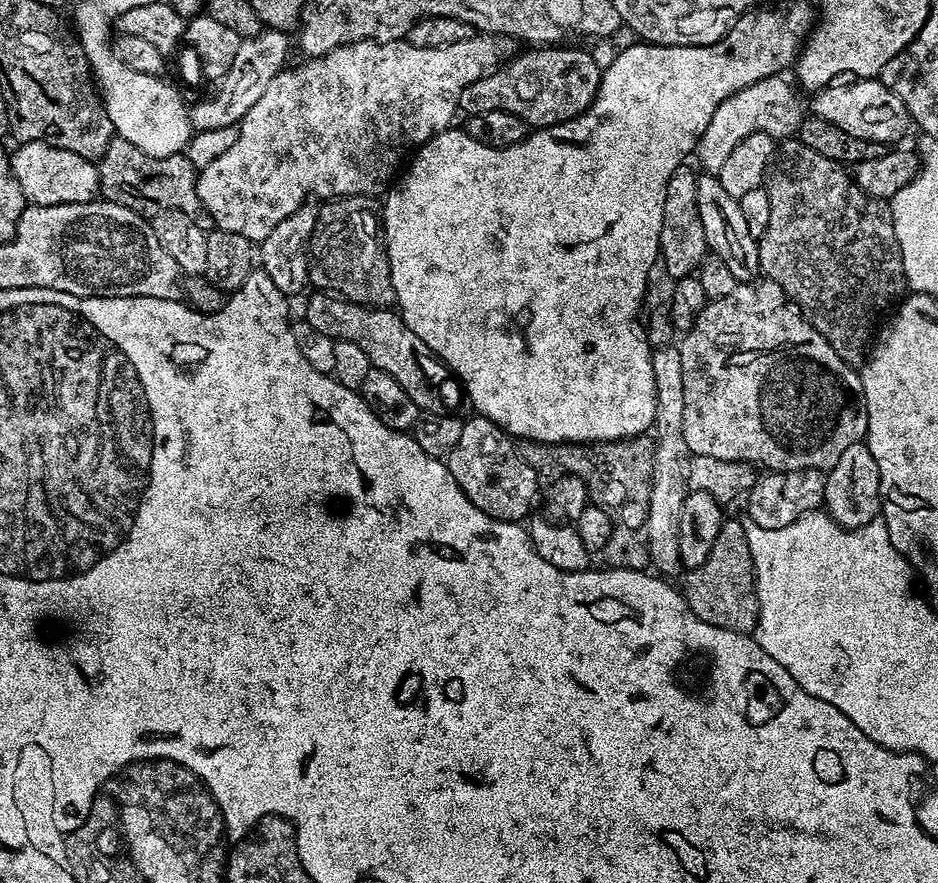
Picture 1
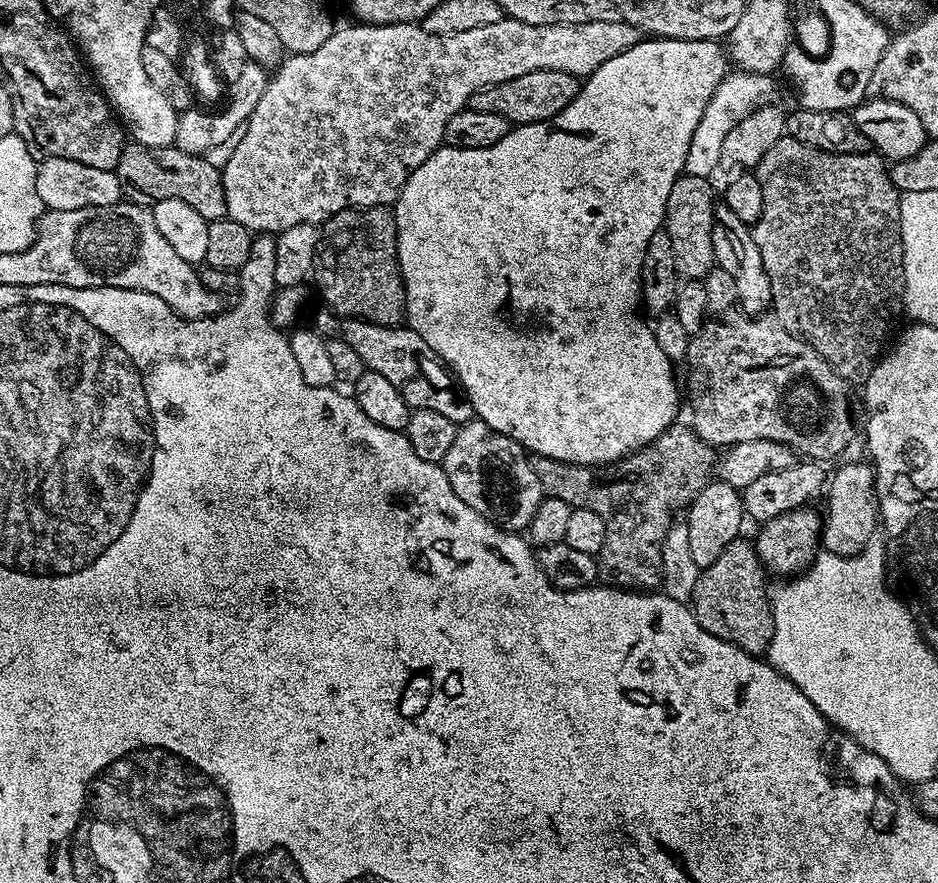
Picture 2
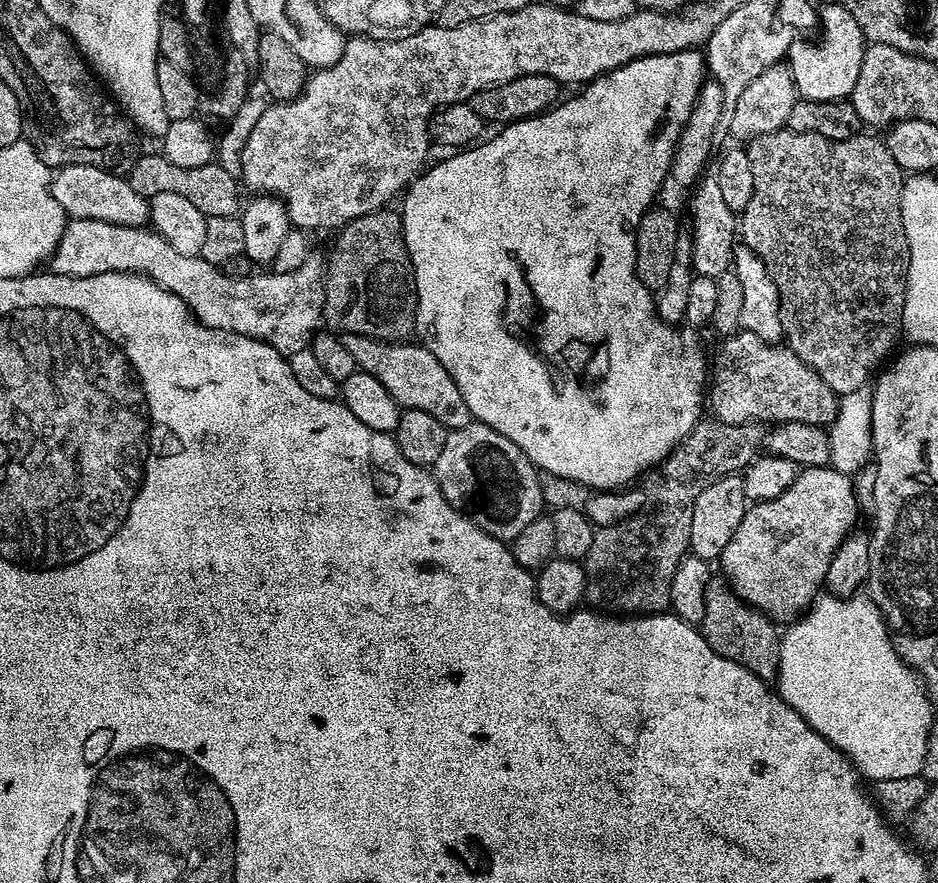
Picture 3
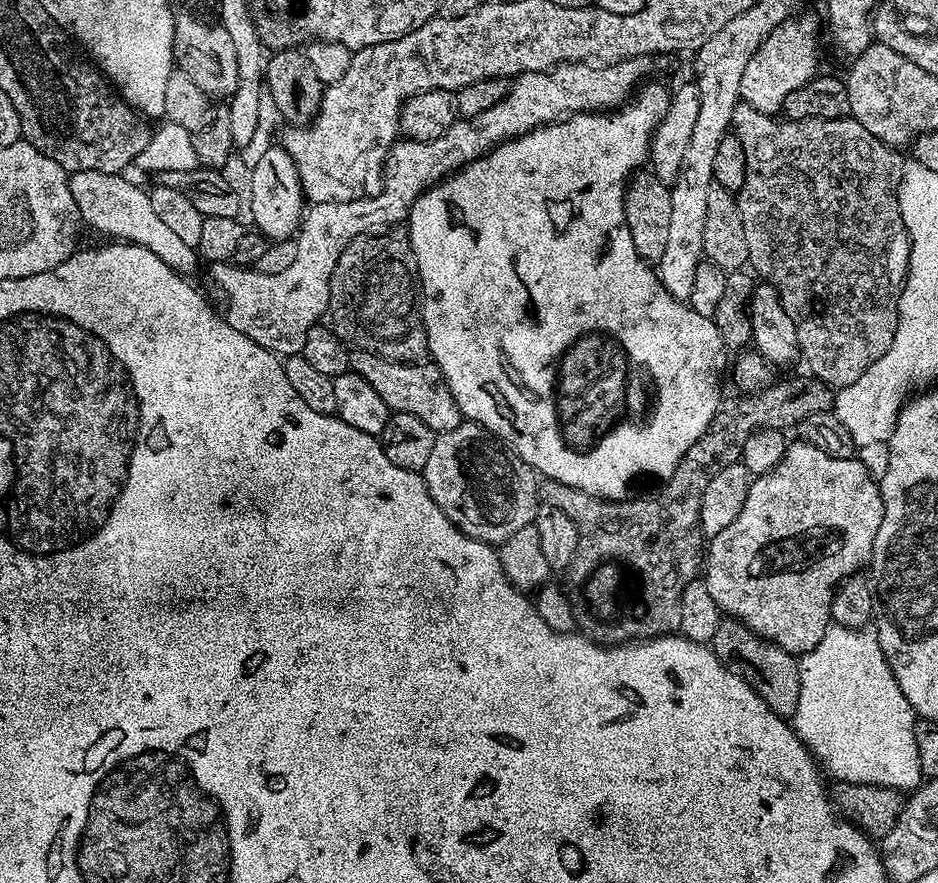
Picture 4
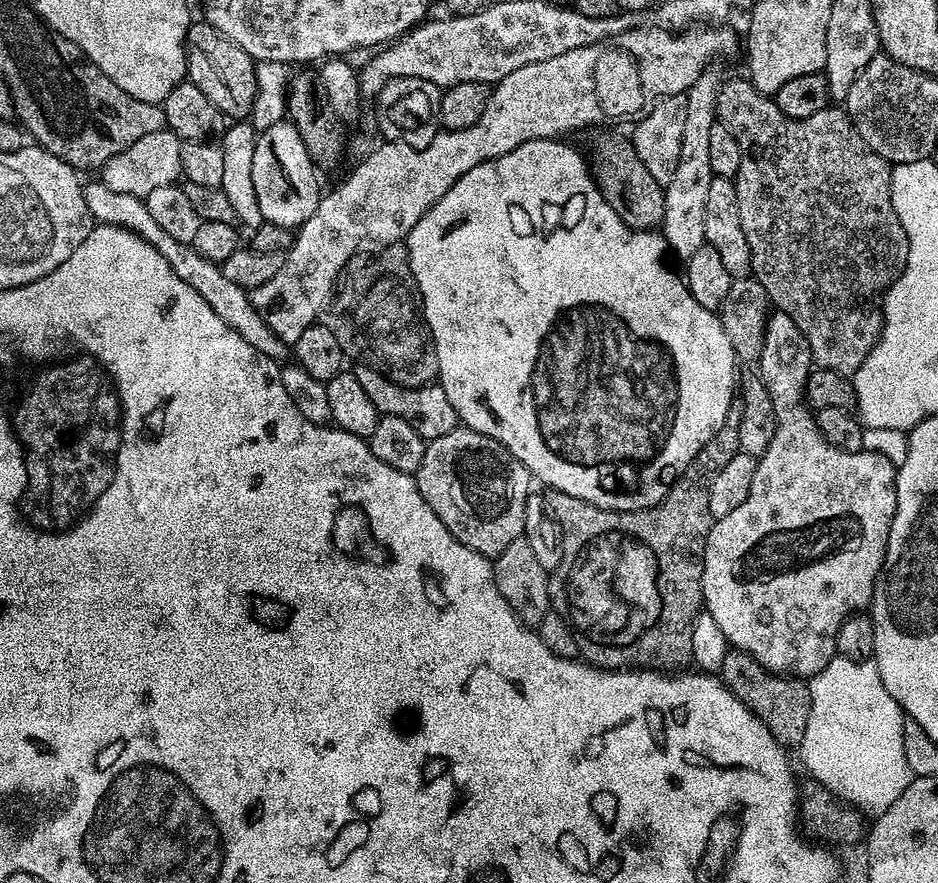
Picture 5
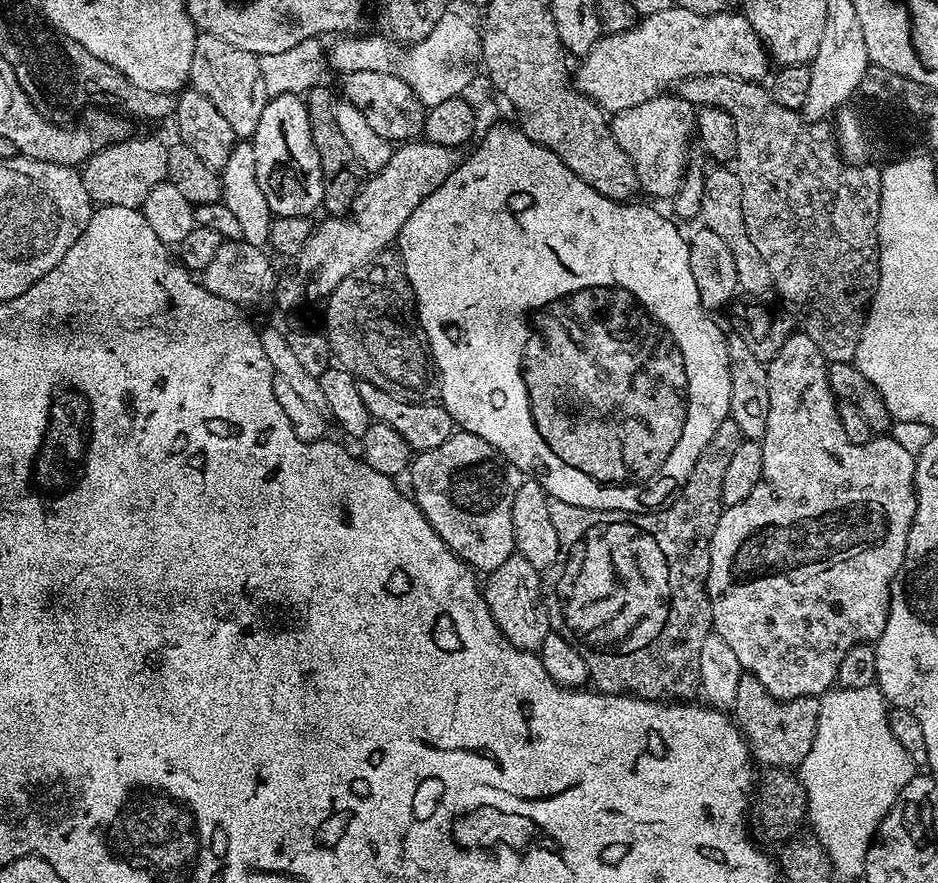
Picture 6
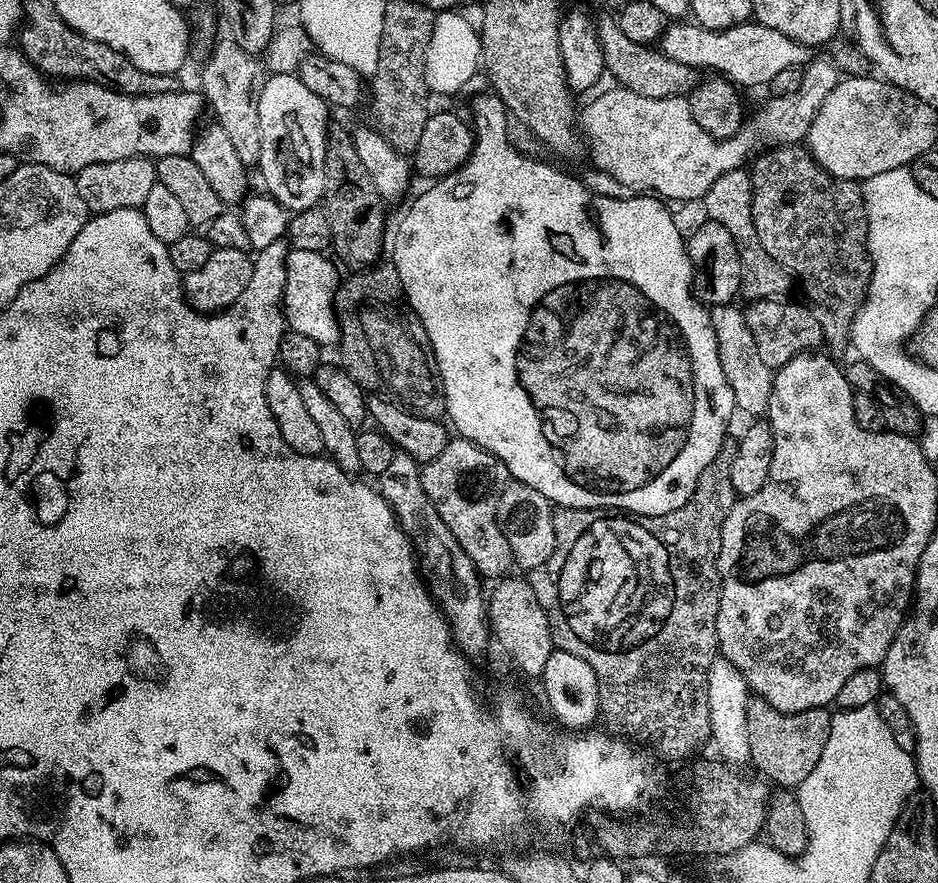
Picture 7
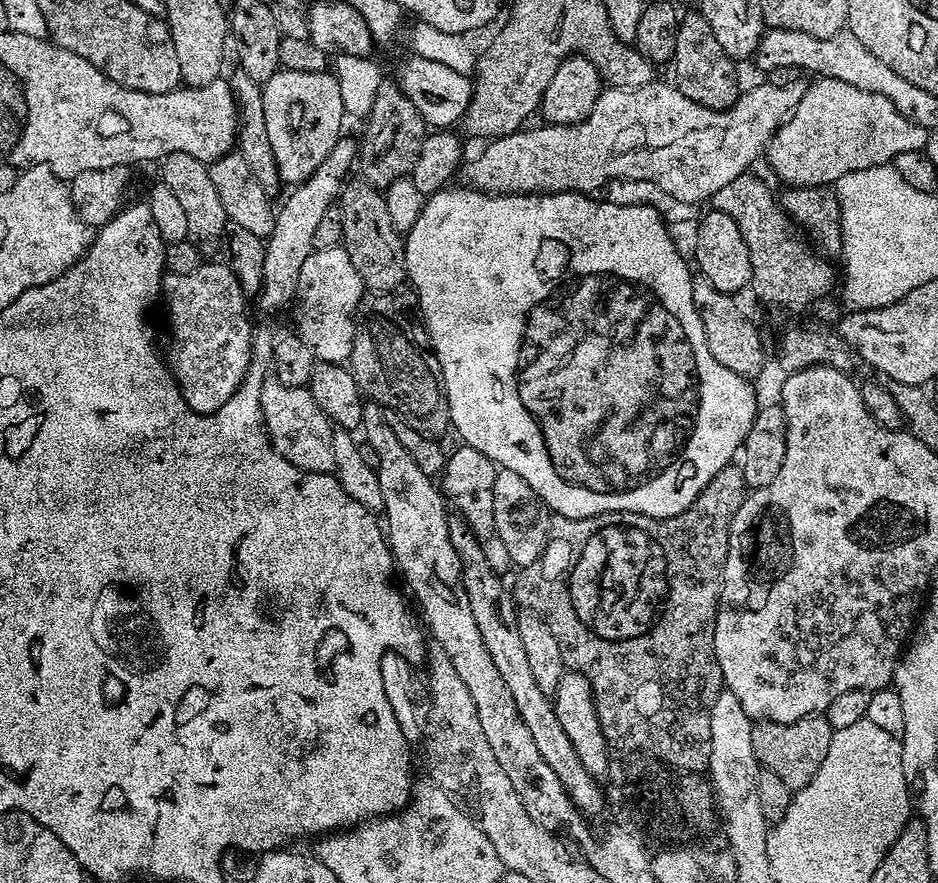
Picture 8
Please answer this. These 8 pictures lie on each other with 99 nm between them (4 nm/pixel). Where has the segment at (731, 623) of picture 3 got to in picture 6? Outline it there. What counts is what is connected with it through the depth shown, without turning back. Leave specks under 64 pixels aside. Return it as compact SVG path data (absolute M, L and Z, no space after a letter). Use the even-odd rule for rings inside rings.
M742 674L738 678L738 694L734 696L731 711L757 765L796 770L806 754L810 754L810 746L814 746L820 713L820 702L815 696L779 700L768 693L758 678Z

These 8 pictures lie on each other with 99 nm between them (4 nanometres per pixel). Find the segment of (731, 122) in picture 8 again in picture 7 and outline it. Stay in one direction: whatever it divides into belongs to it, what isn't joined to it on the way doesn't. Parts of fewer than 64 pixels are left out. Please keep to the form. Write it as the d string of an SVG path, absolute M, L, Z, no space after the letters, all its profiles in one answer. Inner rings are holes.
M813 59L804 68L802 86L798 86L794 94L772 96L764 112L757 114L753 124L745 123L738 134L725 140L715 140L710 134L706 134L706 130L702 130L702 126L698 126L698 122L694 122L692 105L685 97L642 98L642 94L619 86L612 86L609 92L594 97L585 108L583 105L578 116L578 127L586 141L590 156L592 152L592 160L597 164L596 168L604 175L616 179L622 186L630 188L633 193L655 194L668 202L673 202L672 200L700 202L703 201L706 190L710 190L710 186L714 186L714 182L718 182L722 174L735 168L744 168L757 150L763 148L771 150L786 144L799 145L807 137L822 102L826 102L830 90L834 90L834 86L842 79L838 64L837 68L832 60Z

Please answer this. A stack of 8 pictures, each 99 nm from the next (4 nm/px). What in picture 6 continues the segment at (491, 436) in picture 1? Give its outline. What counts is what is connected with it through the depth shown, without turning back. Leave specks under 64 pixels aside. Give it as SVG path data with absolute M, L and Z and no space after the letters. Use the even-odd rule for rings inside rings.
M463 430L453 431L442 446L434 446L434 450L415 453L410 465L410 477L412 476L411 495L416 505L422 510L422 514L434 526L438 538L450 546L453 554L464 560L477 573L487 574L498 570L506 558L510 558L516 552L514 542L514 494L518 494L518 486L526 479L518 466L514 466L501 454L486 438L478 434L470 434Z

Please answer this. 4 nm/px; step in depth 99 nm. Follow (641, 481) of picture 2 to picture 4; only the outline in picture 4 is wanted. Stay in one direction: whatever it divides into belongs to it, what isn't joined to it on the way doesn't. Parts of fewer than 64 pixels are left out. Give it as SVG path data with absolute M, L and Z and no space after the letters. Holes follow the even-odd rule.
M804 374L801 380L773 383L763 392L725 399L706 434L686 450L672 477L663 481L660 492L653 496L644 494L619 502L597 500L574 486L541 479L539 499L558 506L578 526L578 550L566 569L566 588L574 590L566 591L574 614L578 614L576 622L586 626L583 635L601 646L611 646L679 633L682 590L697 579L702 568L700 503L710 478L719 468L739 461L740 448L752 433L762 428L792 430L802 418L833 408L833 389L811 374Z

